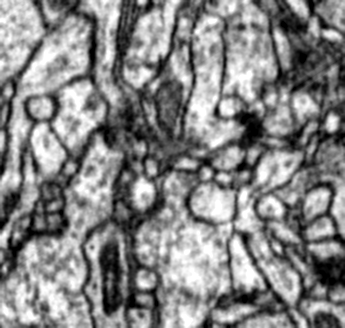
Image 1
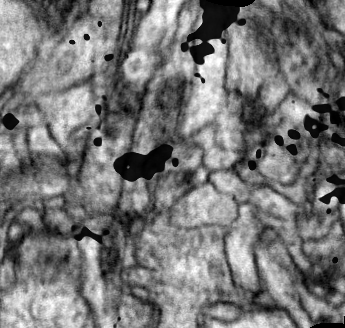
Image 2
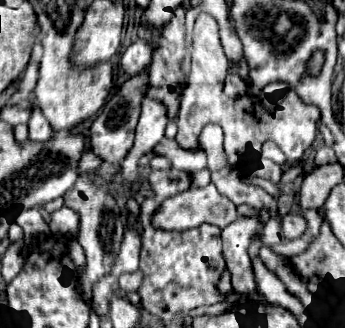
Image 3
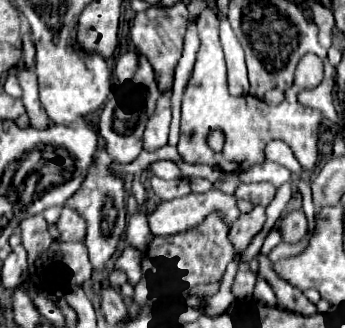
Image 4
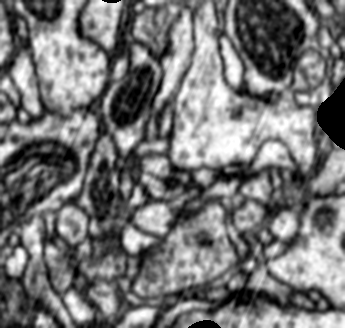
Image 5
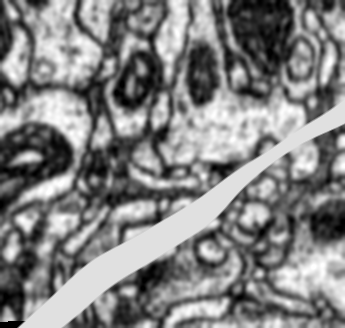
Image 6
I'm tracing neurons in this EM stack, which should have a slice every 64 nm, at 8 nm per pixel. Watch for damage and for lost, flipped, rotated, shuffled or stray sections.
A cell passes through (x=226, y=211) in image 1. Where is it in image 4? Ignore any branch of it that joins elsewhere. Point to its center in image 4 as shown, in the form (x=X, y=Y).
(x=171, y=217)

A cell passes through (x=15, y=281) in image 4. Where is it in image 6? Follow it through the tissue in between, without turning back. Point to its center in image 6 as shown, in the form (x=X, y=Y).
(x=14, y=247)

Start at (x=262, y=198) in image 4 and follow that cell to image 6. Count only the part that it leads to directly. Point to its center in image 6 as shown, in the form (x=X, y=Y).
(x=267, y=189)

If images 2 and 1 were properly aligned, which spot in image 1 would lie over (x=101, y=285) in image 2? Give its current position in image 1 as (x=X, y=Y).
(x=101, y=285)

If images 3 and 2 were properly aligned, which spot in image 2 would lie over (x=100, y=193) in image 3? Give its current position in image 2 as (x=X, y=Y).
(x=100, y=201)

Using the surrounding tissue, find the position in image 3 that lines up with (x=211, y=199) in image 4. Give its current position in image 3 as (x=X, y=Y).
(x=205, y=199)

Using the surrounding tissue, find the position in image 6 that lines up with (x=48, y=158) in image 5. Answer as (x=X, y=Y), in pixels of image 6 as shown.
(x=39, y=147)

